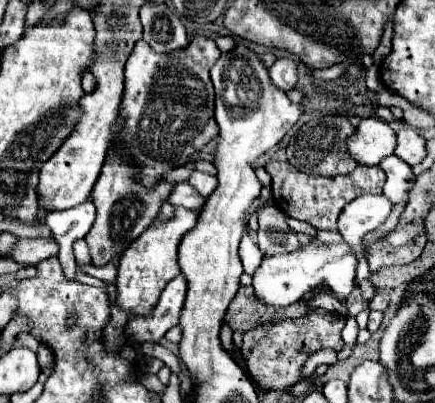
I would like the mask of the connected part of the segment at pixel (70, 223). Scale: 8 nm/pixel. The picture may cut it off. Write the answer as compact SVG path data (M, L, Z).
M91 199L71 209L65 209L65 211L47 213L45 225L51 229L53 239L59 245L57 257L65 273L75 271L77 265L75 265L75 255L73 255L73 243L87 235L93 221L95 221L95 205Z

